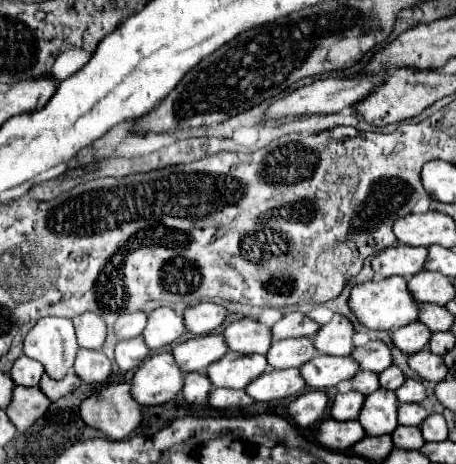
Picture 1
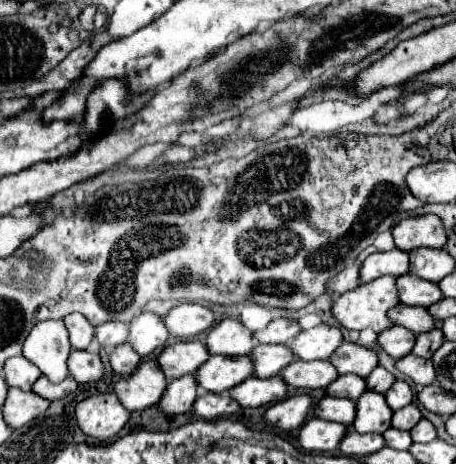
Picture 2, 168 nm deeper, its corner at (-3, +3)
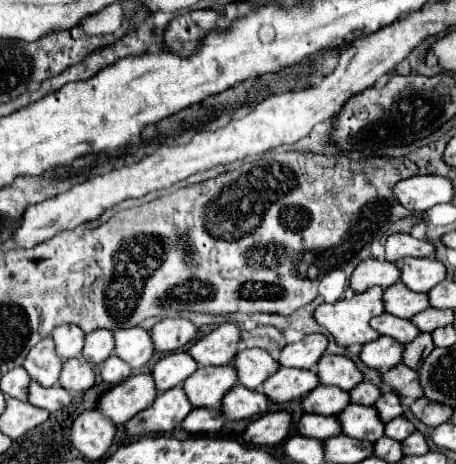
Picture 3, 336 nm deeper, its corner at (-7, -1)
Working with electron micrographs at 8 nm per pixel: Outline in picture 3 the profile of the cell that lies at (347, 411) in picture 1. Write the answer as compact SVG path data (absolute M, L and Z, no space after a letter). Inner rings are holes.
M305 414L297 426L299 434L327 440L335 434L341 434L339 430L339 418L337 416L323 416L323 414Z

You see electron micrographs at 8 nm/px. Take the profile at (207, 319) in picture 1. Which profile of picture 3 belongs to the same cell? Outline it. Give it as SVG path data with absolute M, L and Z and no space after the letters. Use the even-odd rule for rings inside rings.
M165 318L151 328L151 336L157 352L173 352L189 342L193 342L199 334L199 326L187 318Z

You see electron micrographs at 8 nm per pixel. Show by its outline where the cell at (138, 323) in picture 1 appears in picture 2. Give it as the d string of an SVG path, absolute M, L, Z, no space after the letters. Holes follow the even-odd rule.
M105 322L95 328L95 340L101 348L111 350L127 340L127 324L123 322Z

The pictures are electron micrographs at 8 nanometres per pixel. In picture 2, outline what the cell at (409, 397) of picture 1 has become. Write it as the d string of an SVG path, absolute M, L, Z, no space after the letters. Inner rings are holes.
M397 380L397 382L385 392L385 400L387 400L387 406L395 412L395 410L399 410L399 408L403 408L403 406L407 406L407 404L411 402L411 388L409 388L405 382Z

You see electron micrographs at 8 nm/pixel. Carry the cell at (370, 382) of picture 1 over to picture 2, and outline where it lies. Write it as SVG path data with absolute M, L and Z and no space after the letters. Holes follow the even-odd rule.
M347 374L347 376L339 376L335 382L331 382L325 392L327 396L335 396L335 398L349 398L349 400L357 400L363 392L365 392L365 386L363 386L363 378L355 378L353 374Z

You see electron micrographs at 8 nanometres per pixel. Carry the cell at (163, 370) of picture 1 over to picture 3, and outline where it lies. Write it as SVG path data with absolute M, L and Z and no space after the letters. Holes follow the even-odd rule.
M133 374L113 386L99 400L99 410L115 424L125 424L139 410L145 410L155 400L157 390L151 374Z

